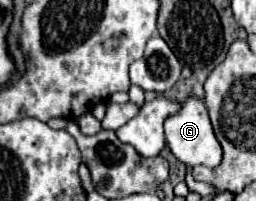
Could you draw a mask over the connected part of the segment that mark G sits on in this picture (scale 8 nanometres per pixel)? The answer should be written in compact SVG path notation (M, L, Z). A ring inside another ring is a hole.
M188 99L186 103L182 103L182 109L168 117L164 121L164 133L166 133L166 145L168 149L172 149L172 155L188 165L188 167L196 167L196 165L208 165L208 167L216 167L222 161L222 147L216 141L206 105L200 99Z

